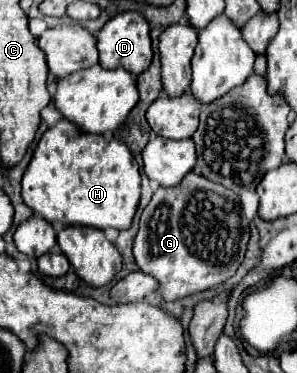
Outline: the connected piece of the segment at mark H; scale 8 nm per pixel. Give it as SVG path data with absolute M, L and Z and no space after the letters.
M62 118L52 128L48 128L36 150L34 156L22 176L22 196L24 202L36 210L44 220L60 220L64 224L84 224L92 228L116 228L126 230L136 214L138 200L140 200L140 174L130 148L120 142L118 138L106 138L102 134L88 134L82 132L76 124Z

